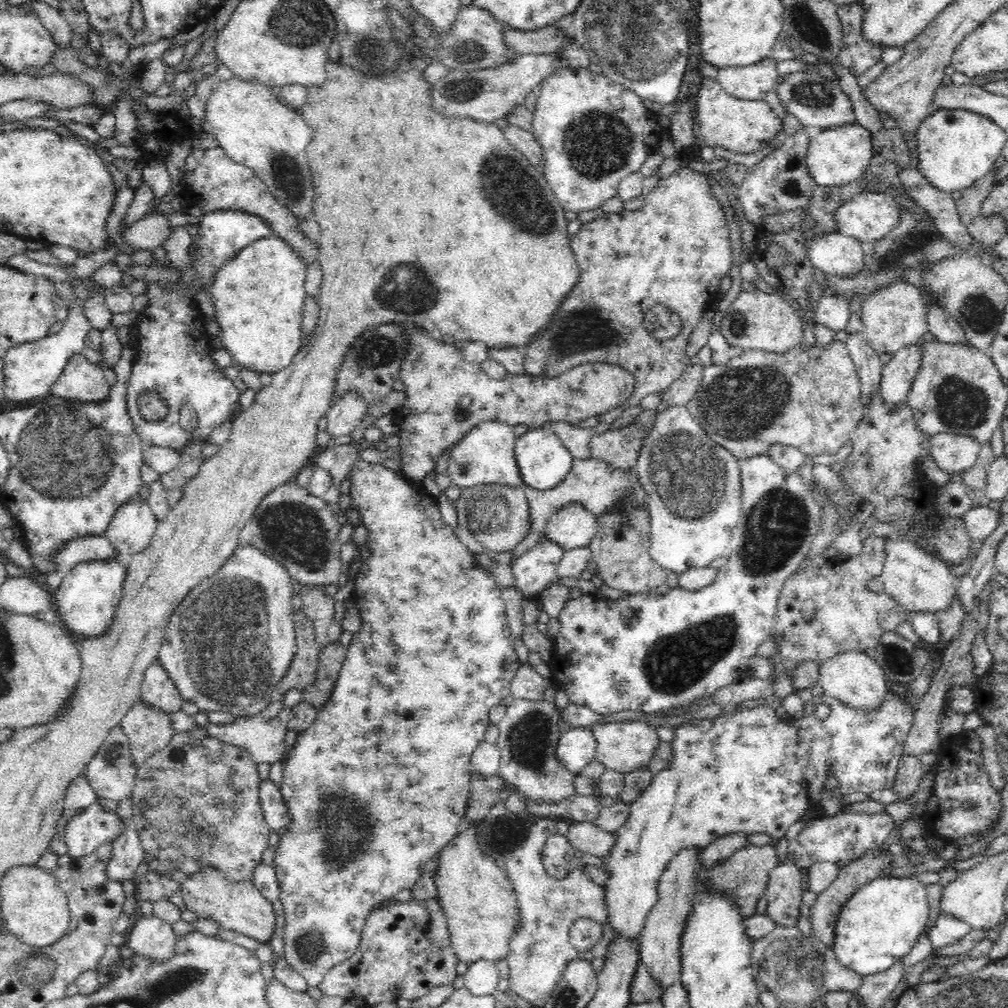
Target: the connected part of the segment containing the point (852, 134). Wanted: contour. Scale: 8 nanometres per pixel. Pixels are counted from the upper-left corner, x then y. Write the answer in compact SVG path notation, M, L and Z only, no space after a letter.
M854 120L822 129L811 138L808 151L808 171L820 186L839 187L860 178L873 163L873 132Z

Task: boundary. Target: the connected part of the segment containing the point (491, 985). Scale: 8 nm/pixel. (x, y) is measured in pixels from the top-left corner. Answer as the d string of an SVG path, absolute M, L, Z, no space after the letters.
M478 960L469 964L465 974L467 990L475 996L487 996L498 991L500 976L495 962Z

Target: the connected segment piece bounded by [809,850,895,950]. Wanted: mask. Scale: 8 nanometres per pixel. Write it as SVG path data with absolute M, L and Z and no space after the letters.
M876 850L874 853L870 852L869 855L864 856L862 859L858 859L857 861L848 864L848 866L845 866L845 870L841 872L838 879L834 880L834 883L829 888L826 888L826 890L820 893L817 900L811 906L809 918L812 923L812 934L833 950L835 947L836 926L844 905L848 903L848 900L864 884L879 877L881 871L885 867L890 866L893 861L895 860L893 860L889 854L884 857Z

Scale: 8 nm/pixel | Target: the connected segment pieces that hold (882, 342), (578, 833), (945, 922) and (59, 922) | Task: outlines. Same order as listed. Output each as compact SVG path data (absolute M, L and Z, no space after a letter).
M910 281L891 284L866 297L862 300L859 315L863 324L860 332L879 353L894 354L906 347L918 346L929 331L928 303L922 290Z
M574 822L567 837L582 853L608 858L618 844L617 831L606 830L589 822Z
M942 911L936 924L932 926L929 937L934 948L944 948L952 941L960 940L974 932L974 926L954 916L952 913Z
M14 868L2 886L2 920L5 930L27 945L50 947L68 935L72 922L69 897L58 880L40 868Z

